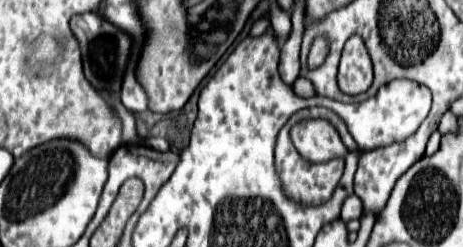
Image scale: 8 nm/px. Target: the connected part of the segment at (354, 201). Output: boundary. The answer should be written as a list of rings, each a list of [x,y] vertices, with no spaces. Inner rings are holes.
[[[357,195],[347,197],[347,199],[345,199],[345,205],[343,205],[343,209],[341,209],[341,219],[343,219],[343,221],[359,219],[361,213],[363,213],[363,203],[361,203],[361,199],[359,199]]]

